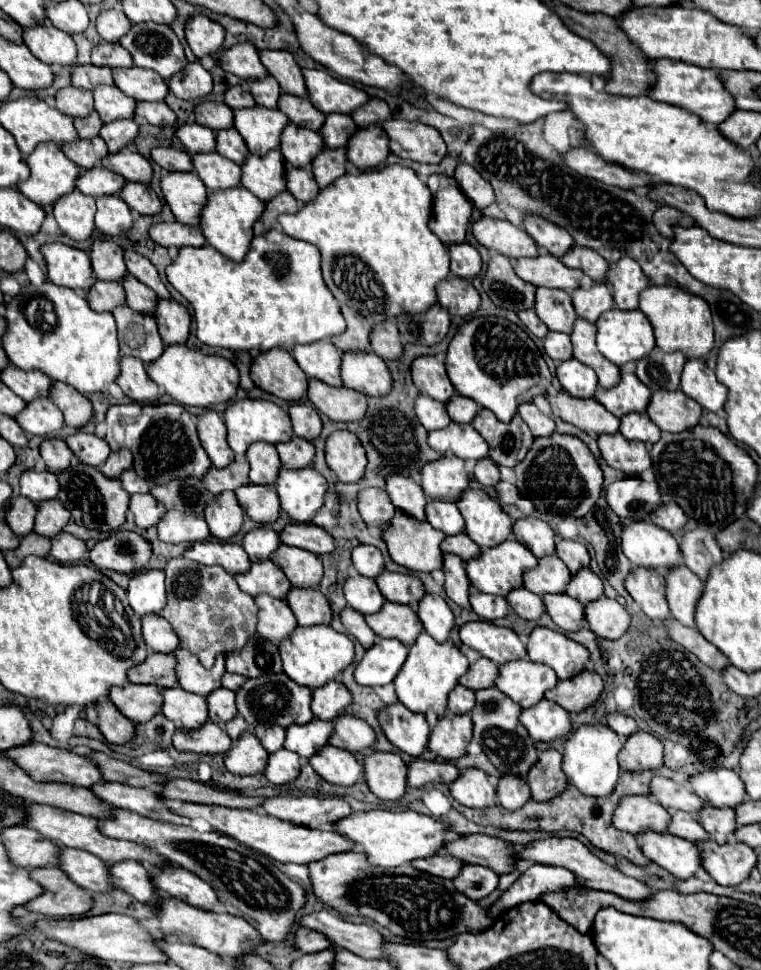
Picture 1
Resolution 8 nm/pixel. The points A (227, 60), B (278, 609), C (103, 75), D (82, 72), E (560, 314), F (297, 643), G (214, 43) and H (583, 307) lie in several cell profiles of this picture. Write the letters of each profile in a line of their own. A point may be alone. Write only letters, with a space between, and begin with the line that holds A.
A
B
C D
E
F
G
H

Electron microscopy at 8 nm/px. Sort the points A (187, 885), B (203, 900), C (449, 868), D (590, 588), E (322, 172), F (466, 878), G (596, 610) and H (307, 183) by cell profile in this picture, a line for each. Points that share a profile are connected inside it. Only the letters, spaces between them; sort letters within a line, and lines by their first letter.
A B
C
D
E
F
G
H

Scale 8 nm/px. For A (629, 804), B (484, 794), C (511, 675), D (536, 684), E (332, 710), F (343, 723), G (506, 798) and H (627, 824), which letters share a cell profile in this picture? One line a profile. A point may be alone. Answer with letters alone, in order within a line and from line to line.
A H
B
C D
E
F
G

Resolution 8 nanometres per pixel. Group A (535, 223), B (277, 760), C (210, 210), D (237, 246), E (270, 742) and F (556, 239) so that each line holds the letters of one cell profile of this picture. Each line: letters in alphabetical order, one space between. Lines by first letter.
A F
B
C D
E

